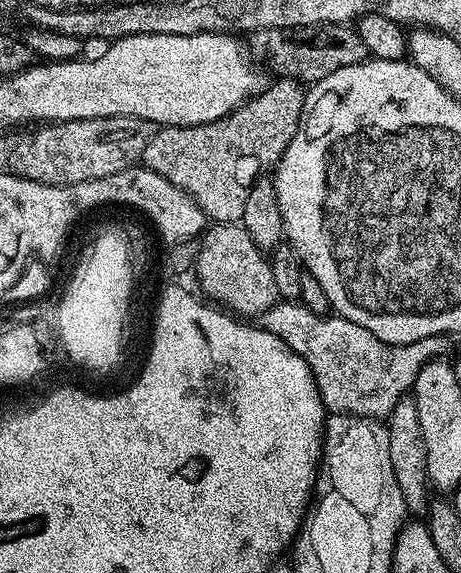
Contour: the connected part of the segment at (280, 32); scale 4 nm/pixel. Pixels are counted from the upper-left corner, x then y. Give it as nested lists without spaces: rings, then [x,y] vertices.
[[[323,23],[319,27],[265,27],[248,36],[247,51],[254,60],[262,59],[283,79],[296,79],[302,85],[312,85],[323,77],[347,65],[363,63],[370,58],[367,45],[363,45],[357,31],[344,23]]]

